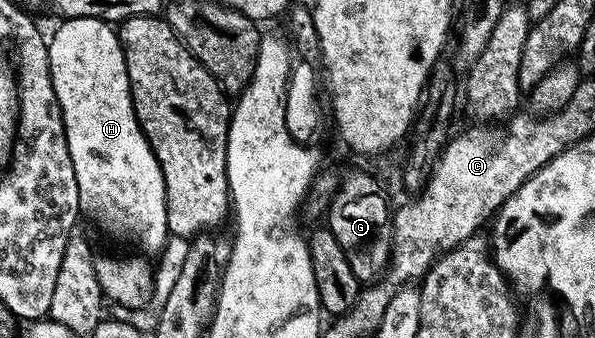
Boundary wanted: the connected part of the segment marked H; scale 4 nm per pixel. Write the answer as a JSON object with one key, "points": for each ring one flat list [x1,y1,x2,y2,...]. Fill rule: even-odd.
{"points":[[68,18,59,21,58,31,49,35,52,85,63,114,68,153,79,188,79,208,106,234,135,242,146,250,158,250,168,239,166,189,160,164,134,115,126,57,119,31,101,18]]}

